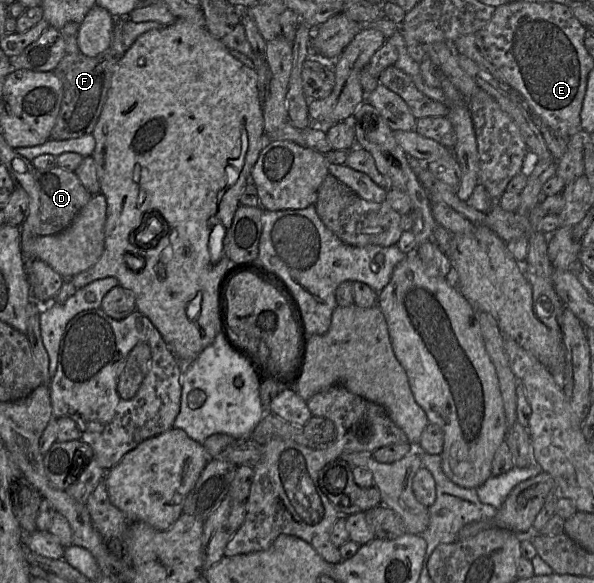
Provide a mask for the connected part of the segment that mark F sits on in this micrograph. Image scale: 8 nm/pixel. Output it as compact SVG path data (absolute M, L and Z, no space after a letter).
M115 20L110 47L97 56L86 56L77 43L79 27L80 23L69 22L60 30L65 43L65 54L53 72L62 83L63 98L50 134L52 140L76 139L92 134L106 102L115 67L128 50L125 50L122 41L122 23L116 24Z

